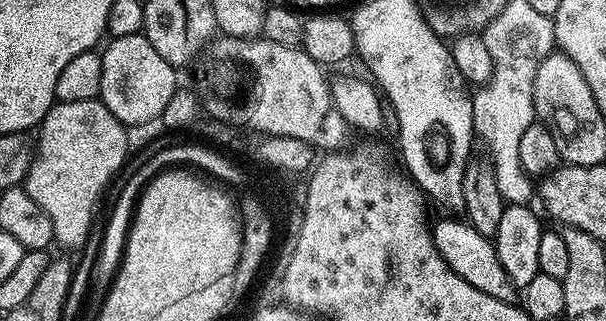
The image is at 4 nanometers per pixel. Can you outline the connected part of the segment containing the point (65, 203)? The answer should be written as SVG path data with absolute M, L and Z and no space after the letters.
M99 99L81 103L61 101L52 105L51 110L43 116L41 128L37 133L35 160L27 173L25 188L29 195L33 195L33 200L43 208L45 215L49 215L49 220L53 223L55 241L63 244L68 250L75 251L75 241L83 241L83 233L93 233L87 225L95 225L91 216L94 213L92 206L101 205L99 185L110 186L114 182L113 179L116 179L120 172L115 165L123 169L123 161L127 158L123 153L123 140L128 136L125 126Z

